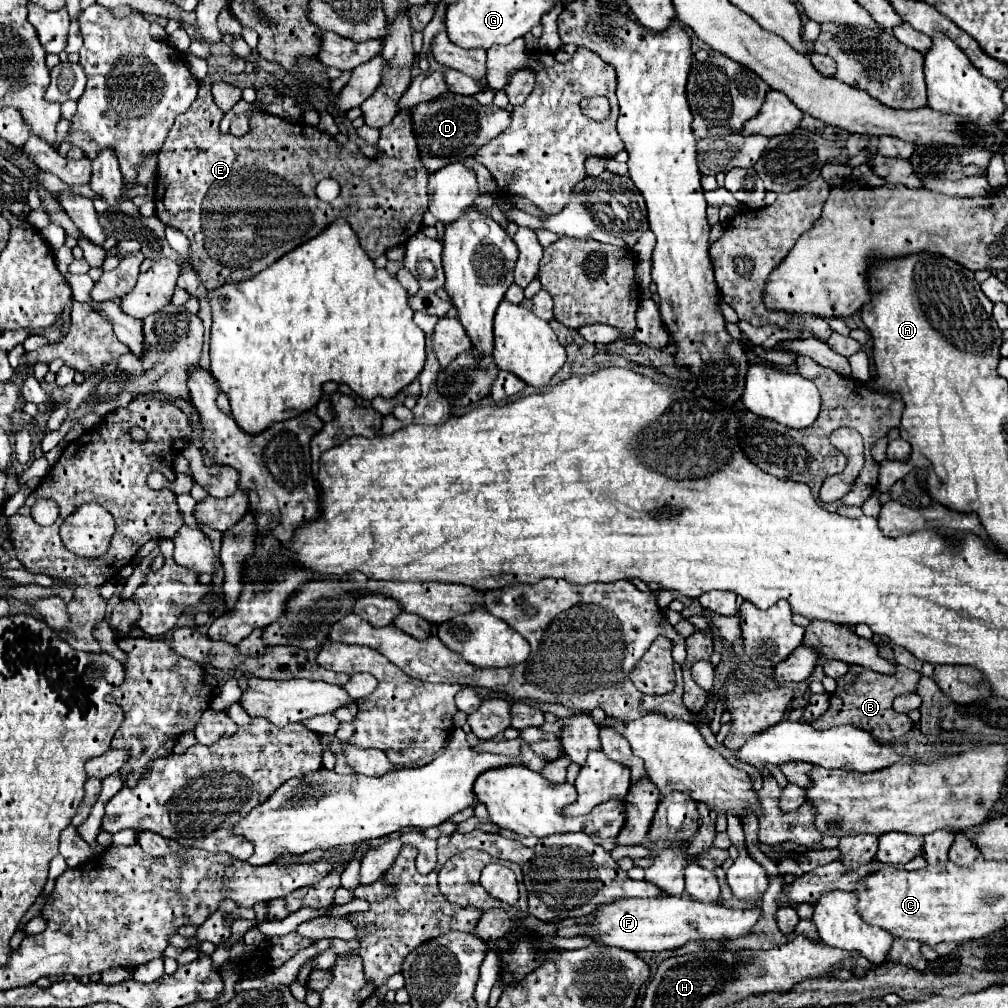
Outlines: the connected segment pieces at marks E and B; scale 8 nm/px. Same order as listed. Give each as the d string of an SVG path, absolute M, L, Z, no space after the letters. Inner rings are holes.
M204 82L200 86L200 92L198 92L198 98L192 102L192 106L180 114L162 146L162 150L158 152L158 180L156 180L156 196L154 196L154 202L156 202L156 216L166 224L166 226L172 226L176 230L180 230L188 240L190 240L190 250L192 250L192 268L198 272L202 284L208 288L208 290L214 290L214 288L220 288L228 282L236 282L236 280L248 280L252 276L256 276L256 272L262 272L264 268L268 268L270 264L274 264L280 256L292 252L292 248L312 240L314 236L318 236L324 228L328 228L328 224L332 224L334 220L342 218L346 220L352 230L356 232L358 240L360 240L360 246L364 248L364 252L368 252L368 256L372 260L376 260L378 256L382 256L388 248L392 246L398 246L398 244L406 244L406 240L410 240L412 236L418 234L420 226L422 226L422 214L428 210L428 194L426 194L426 186L428 186L428 170L424 168L422 160L420 160L420 152L416 148L416 138L412 136L412 120L408 120L408 112L404 114L396 114L394 120L390 124L386 124L382 130L380 130L380 140L378 140L378 158L370 160L366 158L360 148L354 144L354 142L348 142L346 146L338 146L336 140L332 136L328 136L326 132L320 132L318 128L314 126L308 126L304 122L288 122L288 120L282 120L282 118L276 118L276 116L268 116L264 112L252 112L252 120L250 120L250 132L242 138L236 138L232 134L220 134L219 124L224 116L224 112L214 104L212 100L212 92L210 92L210 84ZM408 168L414 168L416 170L416 176L414 178L408 178L406 176L406 170ZM324 178L332 178L340 184L340 196L334 200L334 202L322 202L318 196L316 196L316 184Z
M896 664L896 672L892 676L884 676L880 672L862 668L862 666L850 666L850 670L837 681L837 688L830 696L829 707L812 722L816 730L840 726L840 724L850 724L856 728L862 728L870 732L878 742L892 742L900 736L904 736L910 728L912 722L908 720L906 714L898 714L892 708L892 700L900 694L910 694L916 692L916 684L920 680L920 672Z

